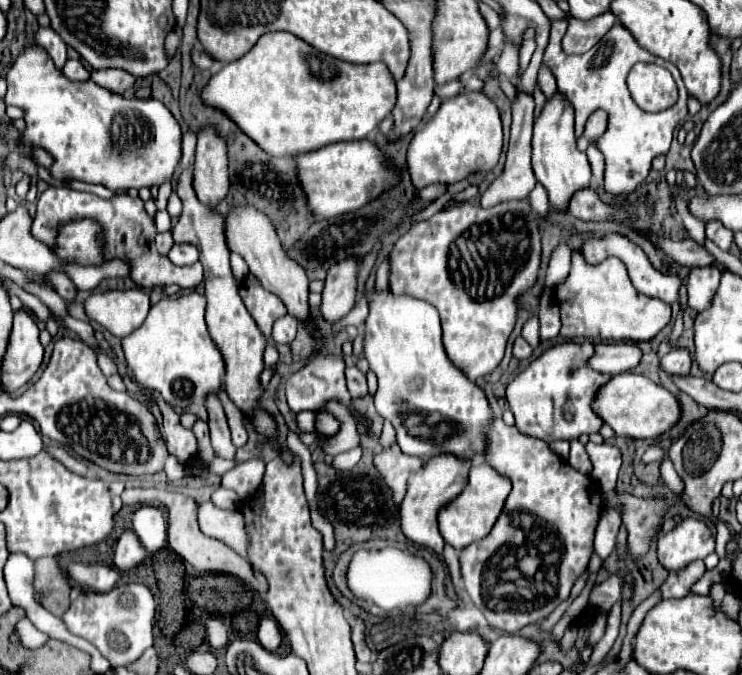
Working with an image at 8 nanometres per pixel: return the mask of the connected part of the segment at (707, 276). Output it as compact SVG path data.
M716 266L692 268L688 274L688 306L696 312L704 312L710 308L710 300L714 300L714 292L718 290L720 270Z

